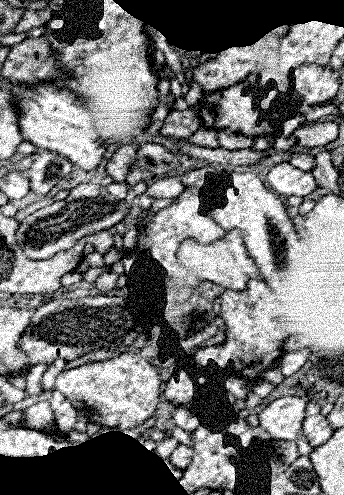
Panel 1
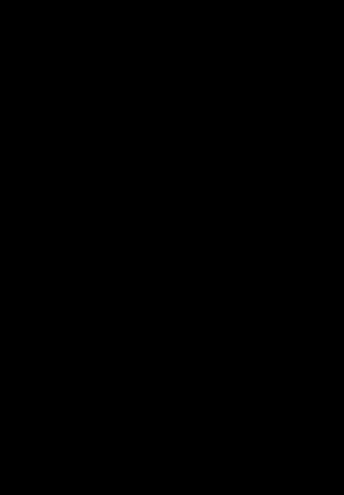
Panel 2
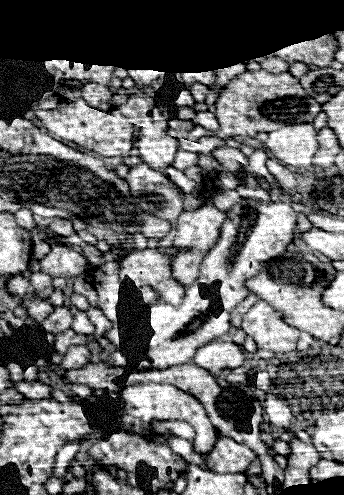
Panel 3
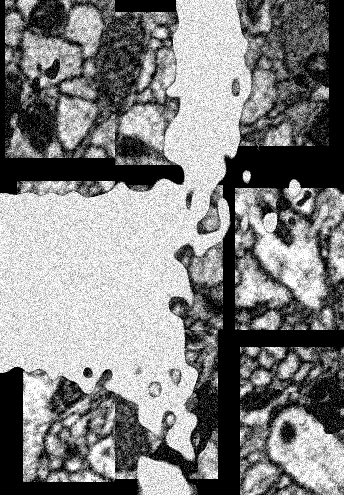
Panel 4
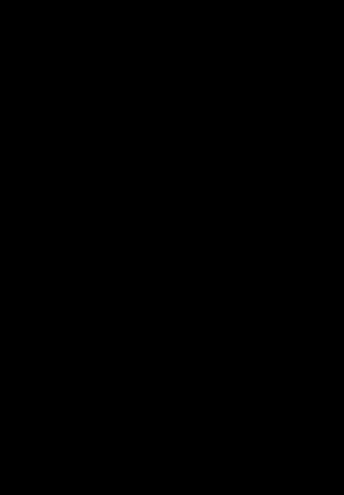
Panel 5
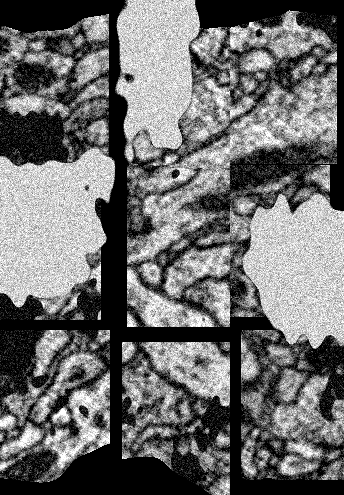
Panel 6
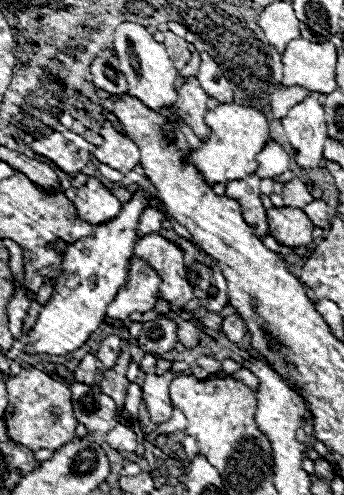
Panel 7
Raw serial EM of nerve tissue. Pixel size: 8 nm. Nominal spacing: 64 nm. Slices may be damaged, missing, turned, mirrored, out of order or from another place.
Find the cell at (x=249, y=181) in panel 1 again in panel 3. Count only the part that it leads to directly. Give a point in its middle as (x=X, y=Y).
(x=252, y=232)

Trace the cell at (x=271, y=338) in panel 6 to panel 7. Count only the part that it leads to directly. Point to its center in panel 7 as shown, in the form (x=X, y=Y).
(x=108, y=352)

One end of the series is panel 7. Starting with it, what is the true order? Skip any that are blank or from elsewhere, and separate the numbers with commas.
7, 6, 4, 3, 1

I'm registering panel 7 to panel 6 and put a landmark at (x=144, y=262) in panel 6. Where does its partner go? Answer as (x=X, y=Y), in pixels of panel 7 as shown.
(x=167, y=210)

